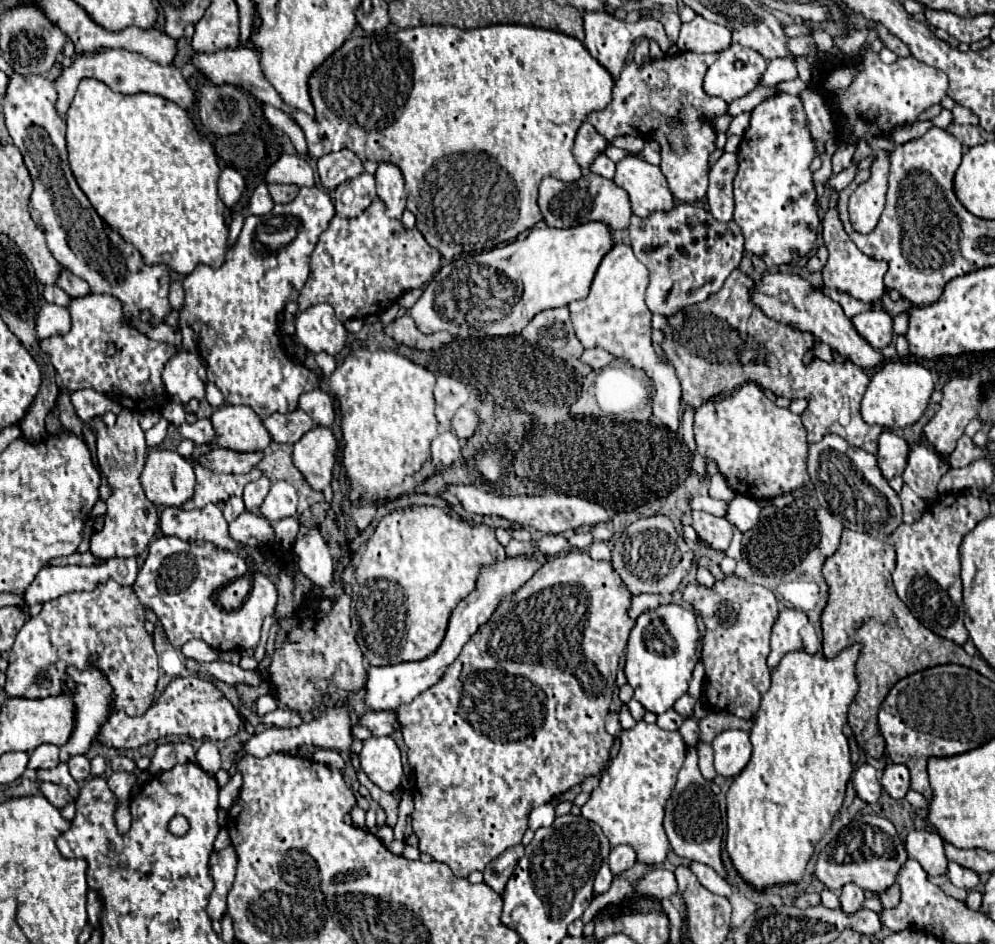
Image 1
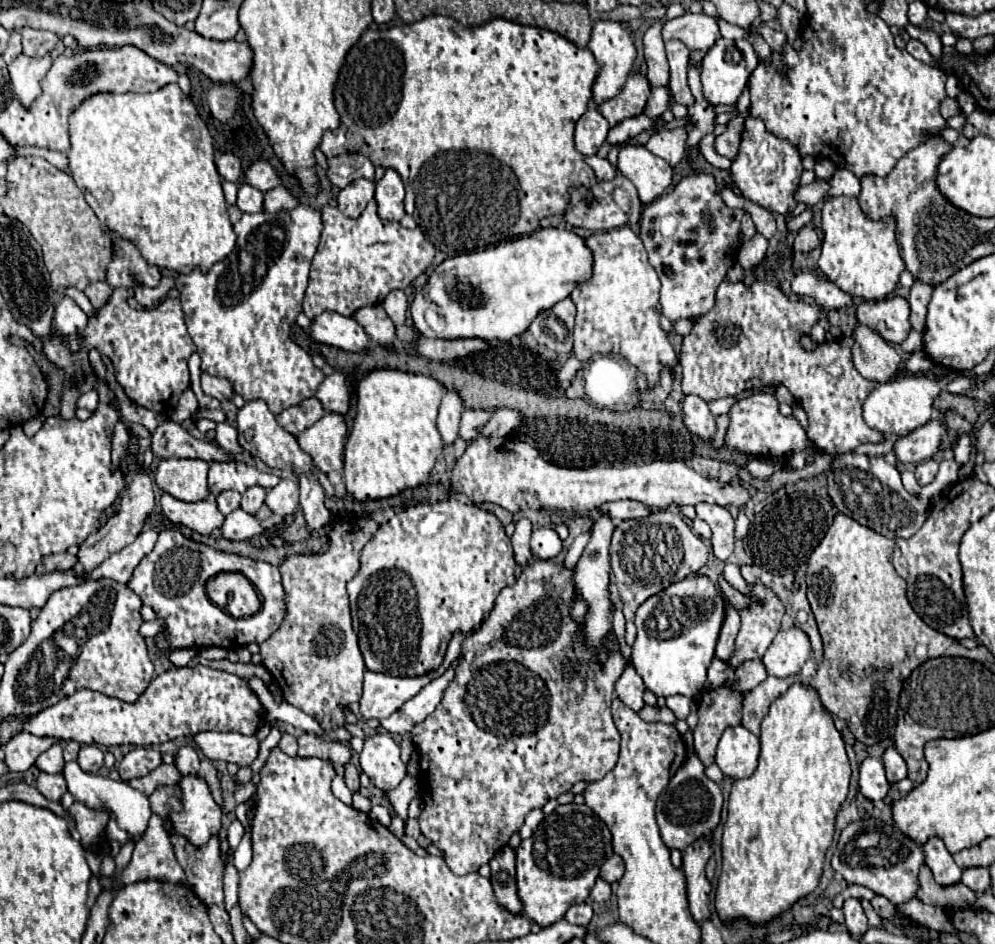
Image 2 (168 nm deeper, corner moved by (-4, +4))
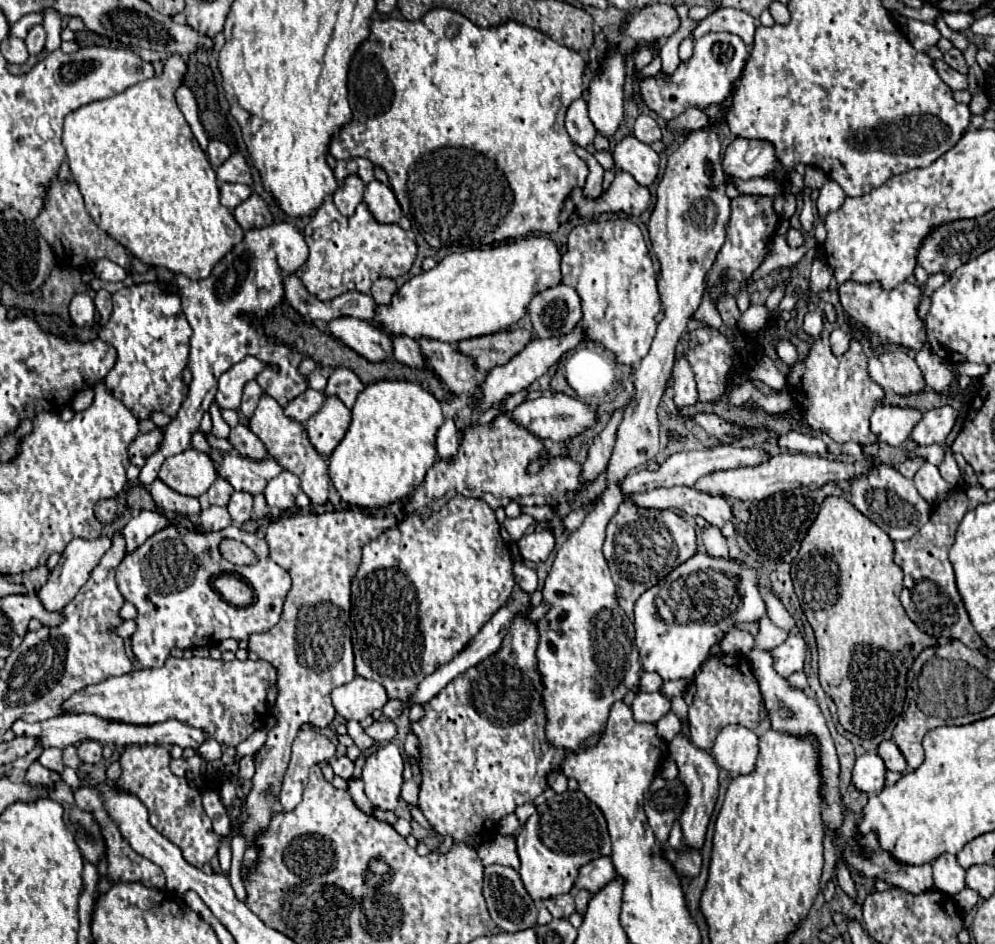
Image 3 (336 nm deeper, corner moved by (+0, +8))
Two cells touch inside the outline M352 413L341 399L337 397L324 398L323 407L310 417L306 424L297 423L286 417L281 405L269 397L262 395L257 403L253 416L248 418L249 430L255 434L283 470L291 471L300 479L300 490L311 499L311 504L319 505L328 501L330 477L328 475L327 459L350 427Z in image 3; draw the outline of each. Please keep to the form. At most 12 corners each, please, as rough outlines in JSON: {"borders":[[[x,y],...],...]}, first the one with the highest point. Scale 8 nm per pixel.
{"borders":[[[260,397],[249,430],[268,456],[299,477],[311,504],[326,503],[326,458],[304,424]],[[324,398],[304,429],[328,459],[350,427],[341,399]]]}

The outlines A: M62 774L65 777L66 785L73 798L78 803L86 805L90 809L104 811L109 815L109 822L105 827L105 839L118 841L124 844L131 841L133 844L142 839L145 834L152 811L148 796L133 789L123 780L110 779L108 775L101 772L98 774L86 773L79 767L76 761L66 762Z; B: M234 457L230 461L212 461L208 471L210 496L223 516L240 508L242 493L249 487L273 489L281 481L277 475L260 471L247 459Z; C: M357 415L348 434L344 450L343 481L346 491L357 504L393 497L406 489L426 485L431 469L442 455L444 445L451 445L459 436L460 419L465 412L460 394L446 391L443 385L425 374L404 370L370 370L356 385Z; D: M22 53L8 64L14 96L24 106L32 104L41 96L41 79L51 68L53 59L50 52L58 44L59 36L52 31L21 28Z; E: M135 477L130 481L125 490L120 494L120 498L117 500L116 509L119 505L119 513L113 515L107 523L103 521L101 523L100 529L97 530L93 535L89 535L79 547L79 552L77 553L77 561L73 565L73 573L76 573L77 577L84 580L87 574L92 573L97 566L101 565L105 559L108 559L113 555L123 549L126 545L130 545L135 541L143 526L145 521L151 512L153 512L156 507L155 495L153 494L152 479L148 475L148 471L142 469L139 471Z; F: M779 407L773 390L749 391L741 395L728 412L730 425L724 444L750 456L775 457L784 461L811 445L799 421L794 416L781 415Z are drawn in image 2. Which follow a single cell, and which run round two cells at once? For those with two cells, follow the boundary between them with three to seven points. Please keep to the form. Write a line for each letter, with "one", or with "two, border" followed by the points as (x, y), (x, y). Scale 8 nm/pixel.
A: one
B: two, border (241, 494), (237, 490), (226, 489), (214, 496)
C: two, border (446, 391), (441, 398), (435, 423), (444, 444)
D: two, border (22, 53), (29, 56), (49, 54)
E: one
F: one

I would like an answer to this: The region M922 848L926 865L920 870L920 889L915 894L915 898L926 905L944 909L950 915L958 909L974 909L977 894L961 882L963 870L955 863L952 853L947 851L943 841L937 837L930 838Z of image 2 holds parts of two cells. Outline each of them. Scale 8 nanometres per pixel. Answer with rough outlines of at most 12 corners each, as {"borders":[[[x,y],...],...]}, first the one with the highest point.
{"borders":[[[943,841],[922,846],[925,863],[941,887],[961,882],[963,870]],[[927,864],[915,898],[944,909],[974,909],[977,894],[963,882],[937,885]]]}

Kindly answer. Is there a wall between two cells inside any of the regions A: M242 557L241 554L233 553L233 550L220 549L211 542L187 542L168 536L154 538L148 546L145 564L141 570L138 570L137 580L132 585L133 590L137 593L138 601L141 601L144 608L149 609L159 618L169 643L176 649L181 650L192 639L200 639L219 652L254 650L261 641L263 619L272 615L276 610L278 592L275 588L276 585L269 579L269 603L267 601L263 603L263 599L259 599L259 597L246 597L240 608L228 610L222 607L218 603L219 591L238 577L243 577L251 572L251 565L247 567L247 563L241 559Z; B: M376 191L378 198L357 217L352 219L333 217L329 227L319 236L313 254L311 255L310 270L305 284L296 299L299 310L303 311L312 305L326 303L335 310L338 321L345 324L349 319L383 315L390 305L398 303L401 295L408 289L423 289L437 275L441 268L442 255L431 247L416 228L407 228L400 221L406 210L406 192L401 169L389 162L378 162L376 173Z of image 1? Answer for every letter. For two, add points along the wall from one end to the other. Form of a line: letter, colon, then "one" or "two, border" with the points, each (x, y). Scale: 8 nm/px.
A: one
B: two, border (378, 198), (382, 201), (385, 206), (385, 212), (390, 217), (399, 218)

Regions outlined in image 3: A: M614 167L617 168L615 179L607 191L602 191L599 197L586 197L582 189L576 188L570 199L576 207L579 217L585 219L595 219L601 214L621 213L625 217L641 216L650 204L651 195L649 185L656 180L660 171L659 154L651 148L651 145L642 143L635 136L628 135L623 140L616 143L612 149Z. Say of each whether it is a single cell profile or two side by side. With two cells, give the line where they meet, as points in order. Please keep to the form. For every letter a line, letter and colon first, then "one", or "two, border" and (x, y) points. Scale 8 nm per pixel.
A: two, border (617, 169), (624, 170), (639, 184), (648, 188)

